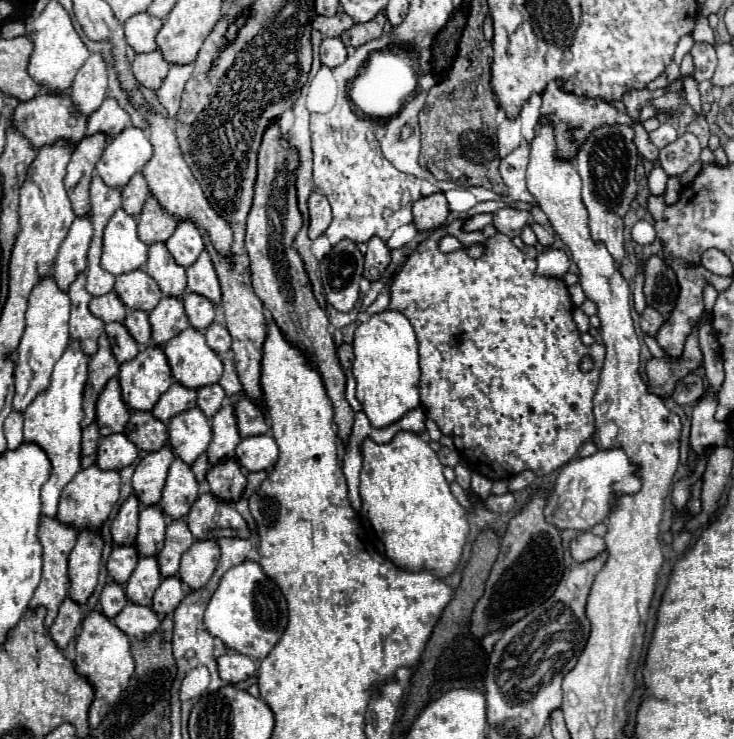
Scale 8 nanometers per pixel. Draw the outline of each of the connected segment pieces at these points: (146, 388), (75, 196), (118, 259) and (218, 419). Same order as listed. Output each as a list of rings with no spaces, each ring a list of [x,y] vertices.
[[[148,346],[134,360],[120,364],[118,380],[126,406],[142,412],[150,412],[174,382],[168,360],[158,346]]]
[[[94,134],[94,136],[82,138],[76,150],[72,152],[64,186],[66,186],[66,192],[70,196],[76,216],[86,216],[90,212],[88,188],[90,188],[90,180],[94,178],[94,166],[102,156],[104,146],[106,146],[104,134]]]
[[[122,208],[114,212],[104,230],[102,268],[114,276],[138,270],[148,260],[148,246],[138,240],[136,220]]]
[[[226,406],[216,412],[212,418],[212,442],[206,450],[210,466],[222,464],[226,458],[234,458],[234,450],[240,444],[240,434],[236,428],[236,418],[234,418],[234,408]]]

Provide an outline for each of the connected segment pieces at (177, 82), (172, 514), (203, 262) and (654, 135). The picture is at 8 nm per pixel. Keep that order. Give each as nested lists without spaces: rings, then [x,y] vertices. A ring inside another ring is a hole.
[[[192,64],[186,66],[170,66],[170,72],[166,76],[166,80],[162,82],[162,86],[156,90],[156,100],[166,108],[168,112],[168,120],[172,120],[180,108],[180,98],[182,98],[182,90],[186,80],[192,74]]]
[[[176,458],[168,470],[160,508],[170,520],[180,520],[186,516],[196,498],[198,498],[198,482],[190,466],[184,464],[180,458]]]
[[[206,250],[198,256],[198,260],[192,266],[186,268],[186,276],[188,276],[190,292],[198,292],[200,296],[206,296],[216,306],[220,304],[220,284]]]
[[[668,122],[660,124],[654,132],[650,132],[650,140],[652,140],[652,144],[654,144],[654,146],[658,146],[658,148],[664,148],[666,144],[674,142],[676,138],[678,138],[676,128],[674,128],[672,124],[668,124]]]

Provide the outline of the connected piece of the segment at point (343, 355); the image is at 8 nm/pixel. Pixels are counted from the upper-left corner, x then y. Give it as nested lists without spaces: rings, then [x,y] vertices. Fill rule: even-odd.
[[[342,344],[338,348],[338,358],[340,358],[340,364],[344,370],[350,370],[352,368],[352,360],[354,360],[354,354],[352,354],[352,346],[350,344]]]

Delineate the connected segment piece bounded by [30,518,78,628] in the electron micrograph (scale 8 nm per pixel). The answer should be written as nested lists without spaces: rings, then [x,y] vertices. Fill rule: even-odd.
[[[40,518],[40,524],[38,524],[38,540],[44,548],[44,568],[42,568],[42,580],[30,600],[30,608],[38,608],[38,606],[44,606],[48,610],[46,614],[46,628],[50,628],[50,624],[54,622],[54,618],[58,616],[58,608],[62,604],[62,600],[66,598],[68,594],[68,554],[72,552],[74,544],[76,544],[76,536],[78,532],[72,528],[72,526],[66,526],[66,524],[60,524],[56,518]]]

